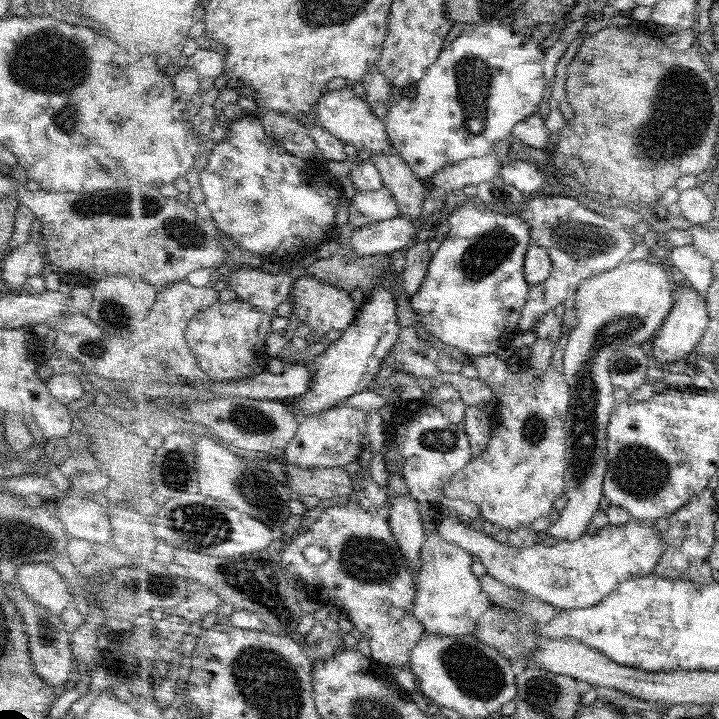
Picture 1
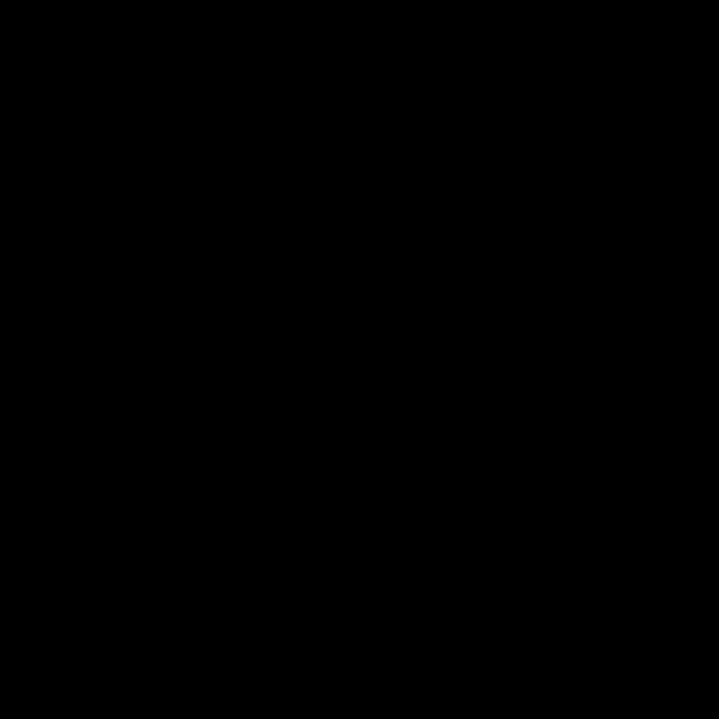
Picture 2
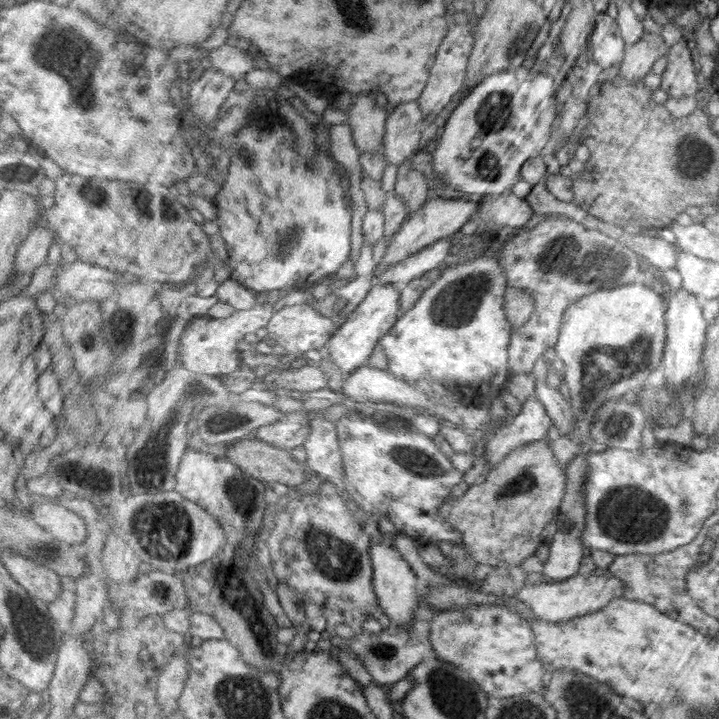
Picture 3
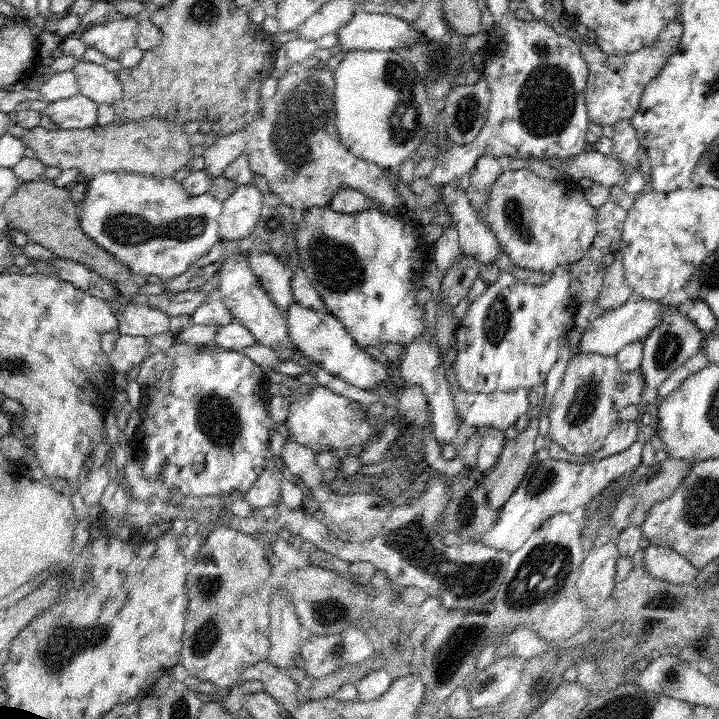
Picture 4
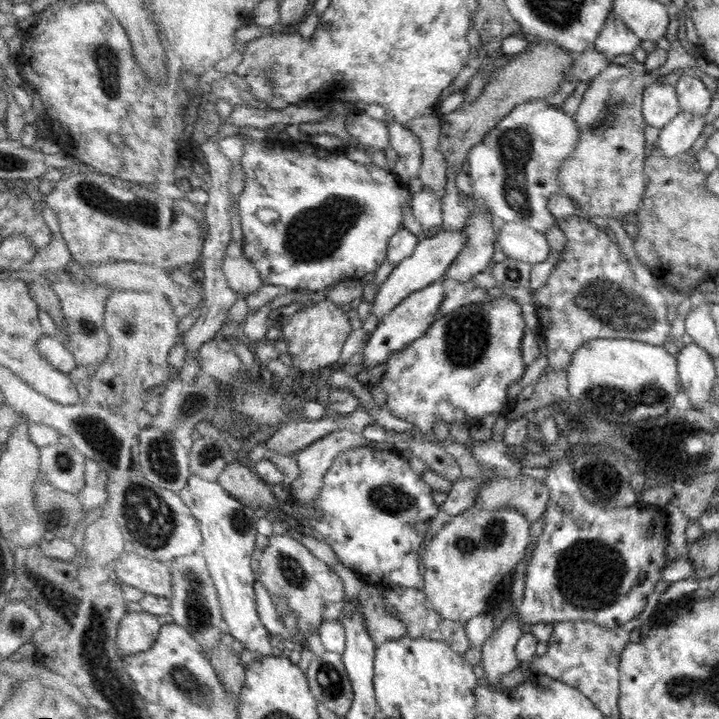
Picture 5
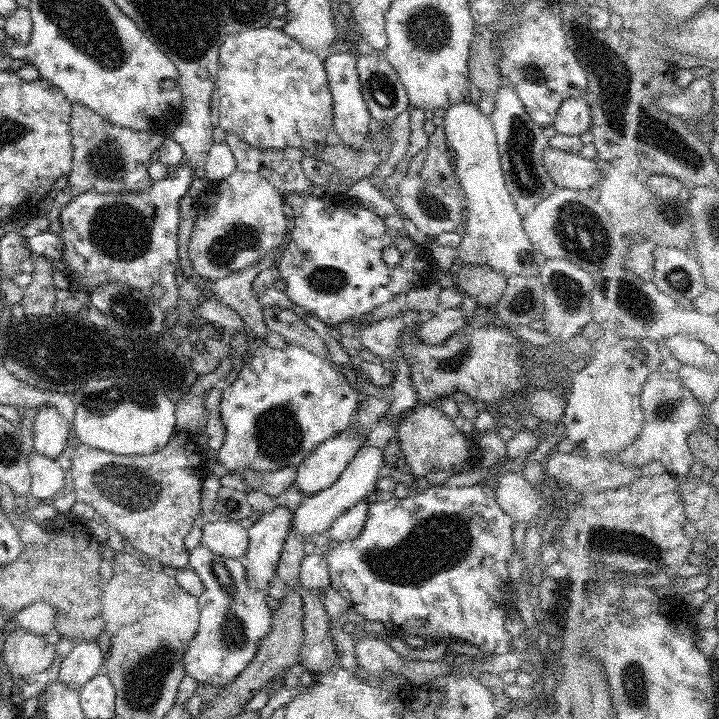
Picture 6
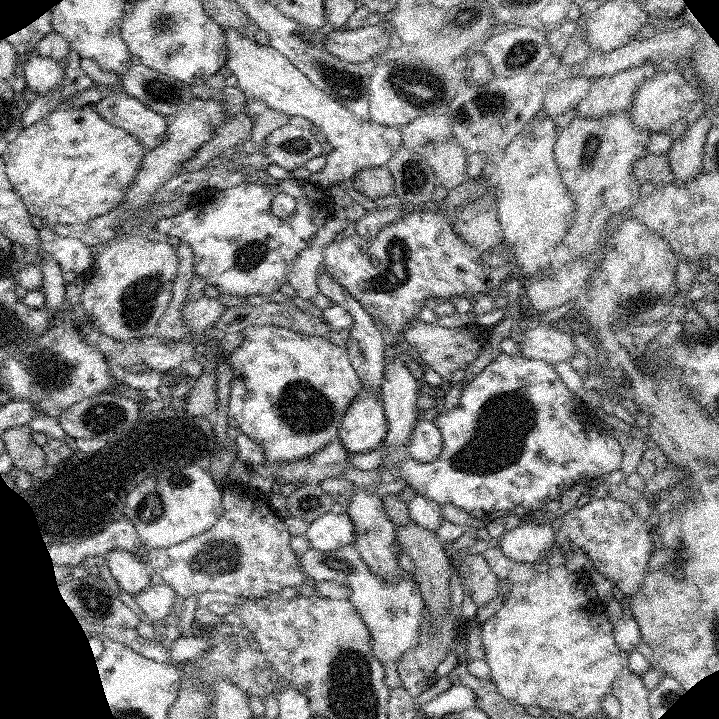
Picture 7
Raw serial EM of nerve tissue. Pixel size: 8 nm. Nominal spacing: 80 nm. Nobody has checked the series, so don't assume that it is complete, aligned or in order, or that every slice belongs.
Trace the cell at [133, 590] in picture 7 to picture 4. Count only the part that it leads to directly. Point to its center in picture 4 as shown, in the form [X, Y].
[366, 29]

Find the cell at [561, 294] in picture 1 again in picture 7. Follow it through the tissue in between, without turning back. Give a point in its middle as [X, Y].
[245, 553]

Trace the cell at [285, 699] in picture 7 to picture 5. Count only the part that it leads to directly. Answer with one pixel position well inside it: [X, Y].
[678, 138]

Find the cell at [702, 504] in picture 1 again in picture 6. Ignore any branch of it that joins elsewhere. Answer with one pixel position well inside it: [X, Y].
[110, 158]

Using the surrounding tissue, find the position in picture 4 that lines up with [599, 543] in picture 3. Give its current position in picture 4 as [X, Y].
[574, 133]

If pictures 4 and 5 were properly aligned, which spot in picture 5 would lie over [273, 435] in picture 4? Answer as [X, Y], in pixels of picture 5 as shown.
[305, 292]

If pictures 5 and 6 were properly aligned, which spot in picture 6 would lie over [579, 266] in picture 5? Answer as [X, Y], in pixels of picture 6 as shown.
[167, 522]

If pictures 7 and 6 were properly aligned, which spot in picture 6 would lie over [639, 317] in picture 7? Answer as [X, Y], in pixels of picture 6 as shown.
[620, 552]

